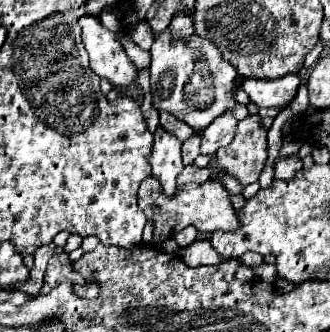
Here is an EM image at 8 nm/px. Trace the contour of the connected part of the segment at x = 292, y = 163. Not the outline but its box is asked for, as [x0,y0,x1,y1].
[274,157,302,179]

